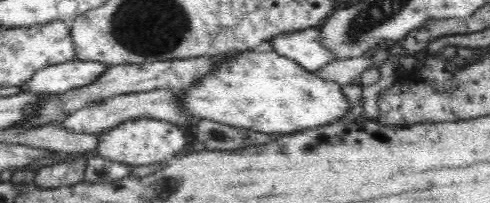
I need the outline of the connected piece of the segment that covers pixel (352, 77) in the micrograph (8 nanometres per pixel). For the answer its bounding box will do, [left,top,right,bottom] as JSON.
[316,56,374,87]

